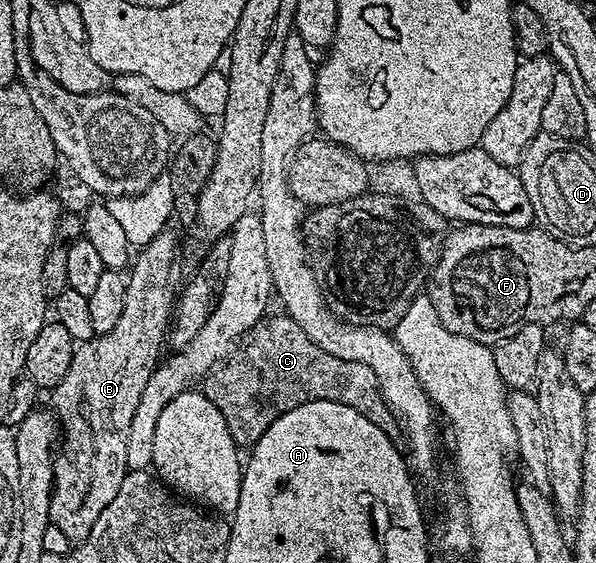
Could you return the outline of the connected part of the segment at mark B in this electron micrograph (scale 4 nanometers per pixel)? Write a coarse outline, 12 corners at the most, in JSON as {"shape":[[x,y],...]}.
{"shape":[[170,236],[51,389],[51,527],[88,539],[170,332]]}

